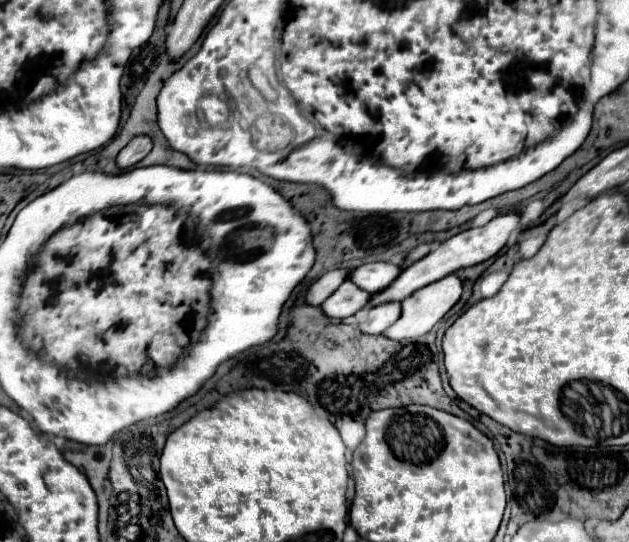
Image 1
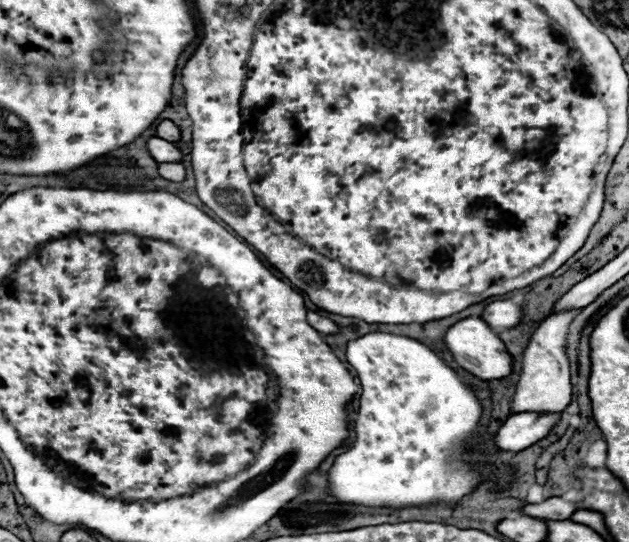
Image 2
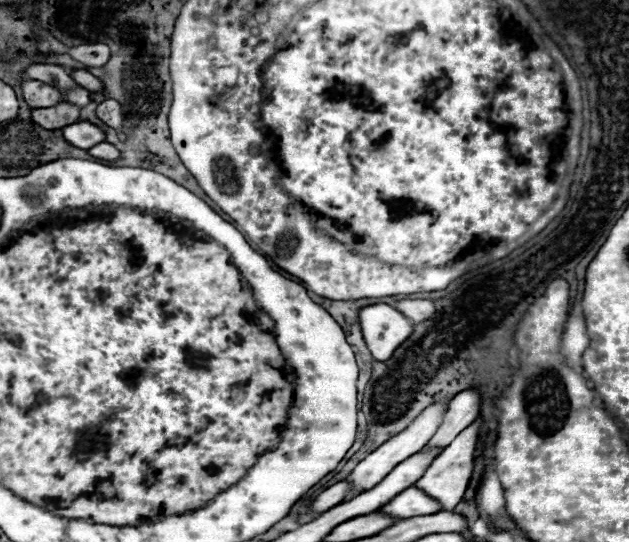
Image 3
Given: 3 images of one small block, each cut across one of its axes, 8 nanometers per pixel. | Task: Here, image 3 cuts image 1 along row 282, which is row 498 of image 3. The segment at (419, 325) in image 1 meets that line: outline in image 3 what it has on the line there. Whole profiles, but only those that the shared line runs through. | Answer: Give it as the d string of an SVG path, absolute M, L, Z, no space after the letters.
M480 420L472 422L466 430L462 430L454 438L454 442L446 450L442 450L438 454L438 458L432 460L430 468L426 468L426 472L414 482L414 484L418 484L418 488L422 488L424 492L430 492L430 496L440 500L442 512L454 510L456 504L464 496L464 490L466 490L470 474L472 474L472 460L474 460L474 448L476 448L476 440L478 440L478 430L480 430Z

